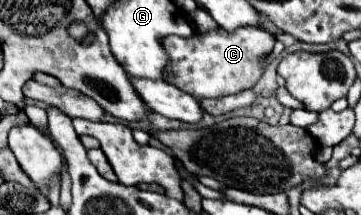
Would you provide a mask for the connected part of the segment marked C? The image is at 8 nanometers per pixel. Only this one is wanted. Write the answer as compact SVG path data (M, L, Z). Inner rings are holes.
M240 28L236 30L236 34L218 30L218 32L208 32L208 34L194 34L192 38L168 36L164 38L164 48L168 48L168 54L170 54L170 66L168 66L170 80L168 82L172 82L174 86L180 86L180 90L188 92L194 98L220 98L226 94L236 94L244 88L252 88L264 72L260 58L272 50L274 42L276 38L262 28Z

